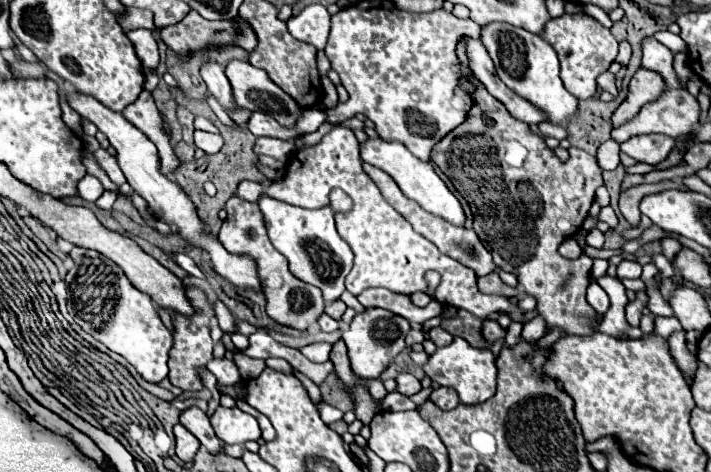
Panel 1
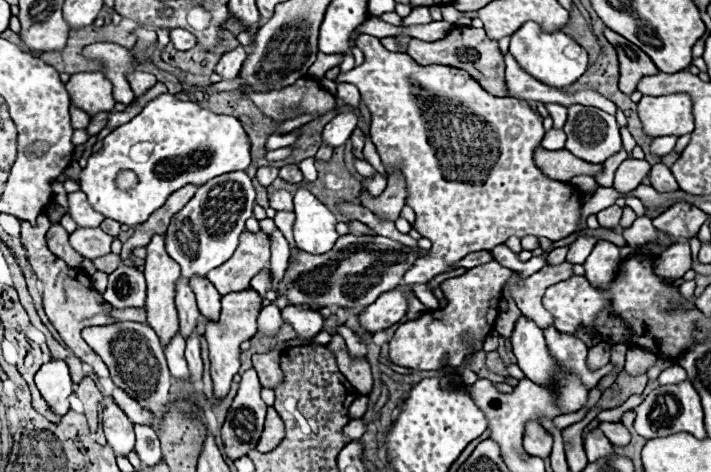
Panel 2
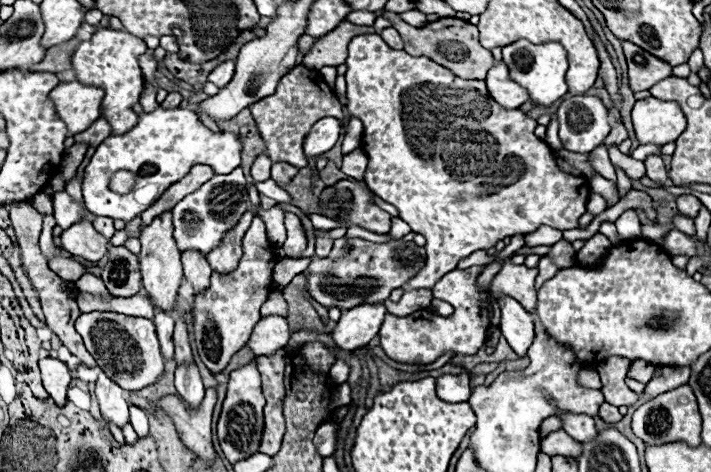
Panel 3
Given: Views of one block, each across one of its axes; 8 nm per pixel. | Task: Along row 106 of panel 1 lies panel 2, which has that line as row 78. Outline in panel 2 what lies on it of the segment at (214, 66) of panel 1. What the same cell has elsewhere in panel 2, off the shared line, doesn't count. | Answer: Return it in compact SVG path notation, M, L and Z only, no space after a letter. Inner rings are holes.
M238 46L234 50L228 50L224 52L224 56L220 58L218 66L216 66L216 72L224 78L224 80L232 80L238 76L238 72L242 70L242 64L246 60L246 48L244 46Z

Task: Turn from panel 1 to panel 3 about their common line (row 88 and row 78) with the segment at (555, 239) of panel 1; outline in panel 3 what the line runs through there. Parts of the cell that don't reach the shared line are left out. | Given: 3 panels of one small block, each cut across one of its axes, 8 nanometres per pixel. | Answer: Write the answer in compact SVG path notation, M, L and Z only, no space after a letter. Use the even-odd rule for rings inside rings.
M398 14L386 16L386 18L390 18L394 22L394 28L400 32L400 36L404 40L404 50L410 56L426 56L426 58L442 64L444 68L450 68L456 76L470 78L470 80L486 80L488 70L494 66L492 52L482 48L478 42L478 28L466 20L440 18L436 22L428 22L424 28L414 28L414 26L406 24L404 20L400 20Z

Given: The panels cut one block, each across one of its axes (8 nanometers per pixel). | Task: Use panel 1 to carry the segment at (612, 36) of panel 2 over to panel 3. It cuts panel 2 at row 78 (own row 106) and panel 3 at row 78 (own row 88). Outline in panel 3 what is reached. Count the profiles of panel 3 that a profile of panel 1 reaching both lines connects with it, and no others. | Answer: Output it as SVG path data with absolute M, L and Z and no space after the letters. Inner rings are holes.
M622 42L622 48L628 62L628 80L632 92L648 90L650 84L664 80L666 76L672 74L672 66L658 60L656 56L650 56L650 52L638 48L636 44Z

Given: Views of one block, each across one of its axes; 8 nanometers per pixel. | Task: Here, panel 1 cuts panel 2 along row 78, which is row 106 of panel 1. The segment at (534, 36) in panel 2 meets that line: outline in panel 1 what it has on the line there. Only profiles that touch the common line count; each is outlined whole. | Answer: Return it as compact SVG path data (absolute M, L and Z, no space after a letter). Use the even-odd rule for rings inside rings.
M486 24L482 26L480 40L486 46L498 76L506 86L510 86L518 96L530 100L542 112L548 114L550 122L566 124L578 110L578 98L574 98L560 80L560 64L554 48L540 36L526 32L524 28L512 24Z

